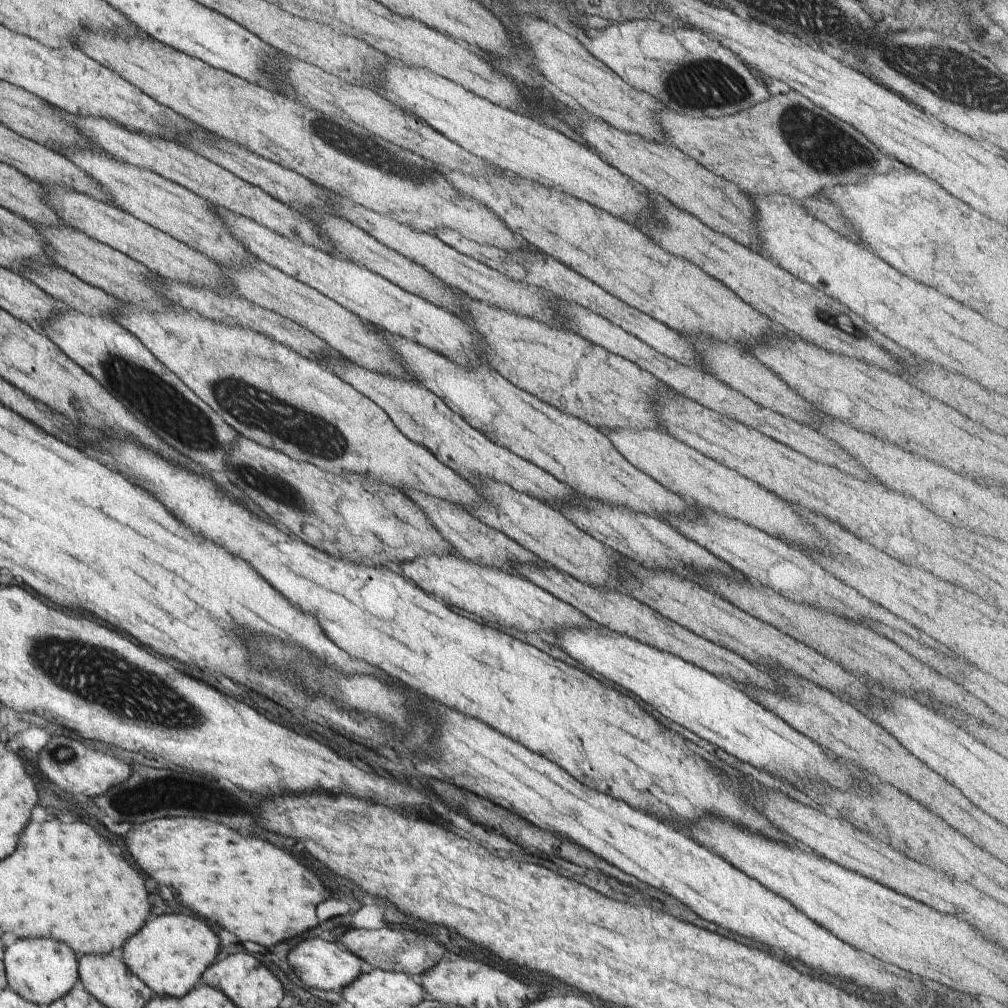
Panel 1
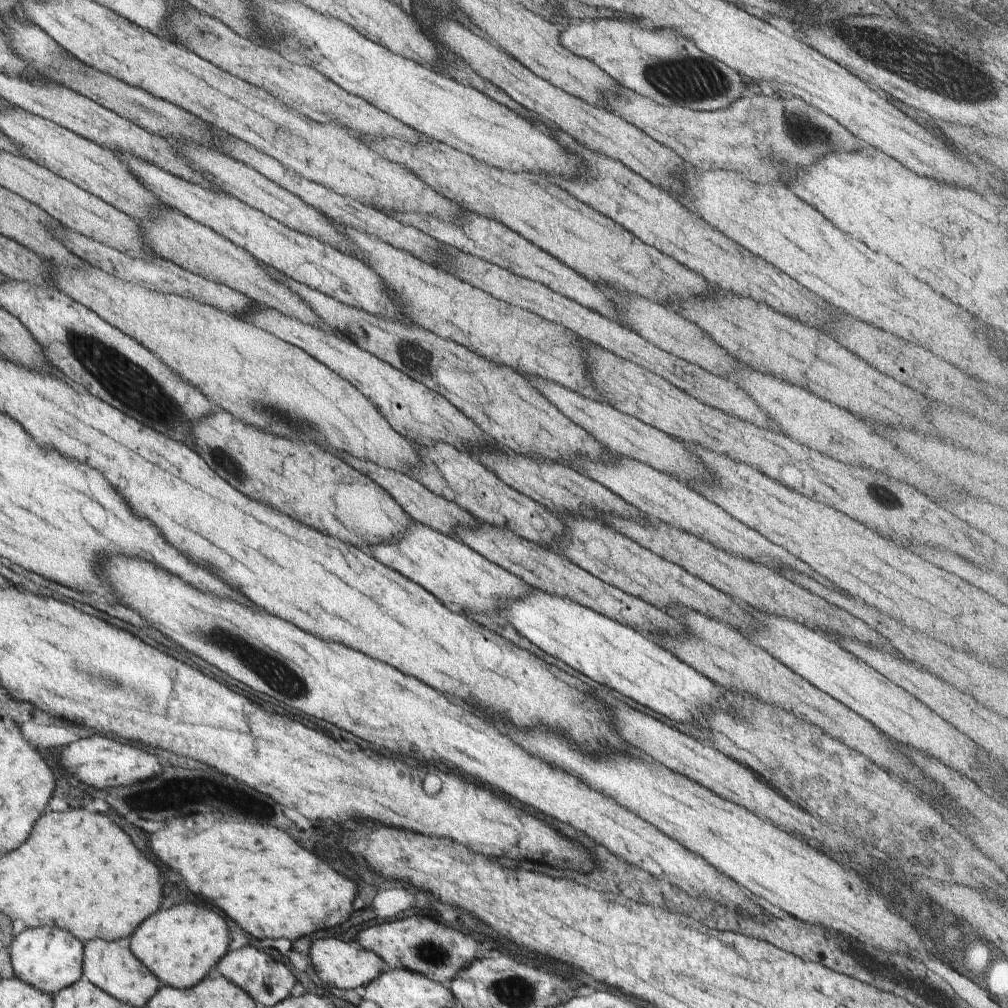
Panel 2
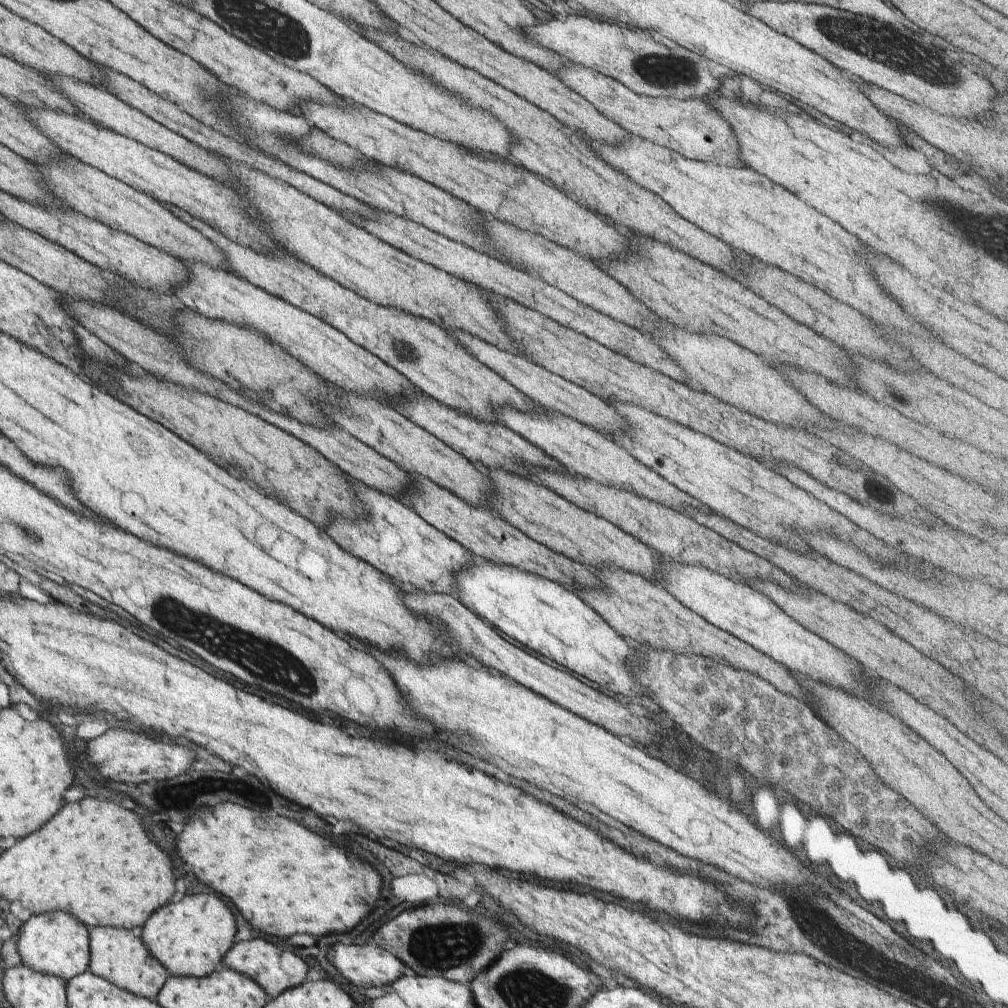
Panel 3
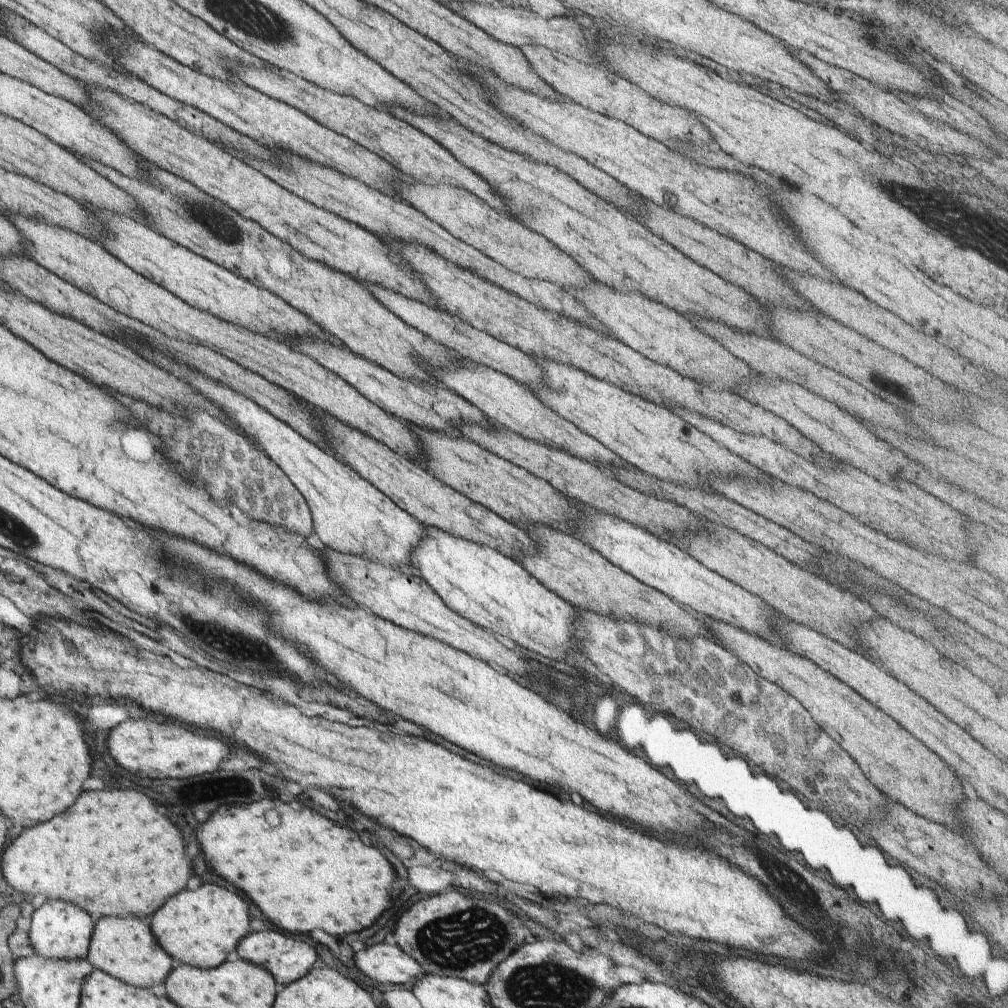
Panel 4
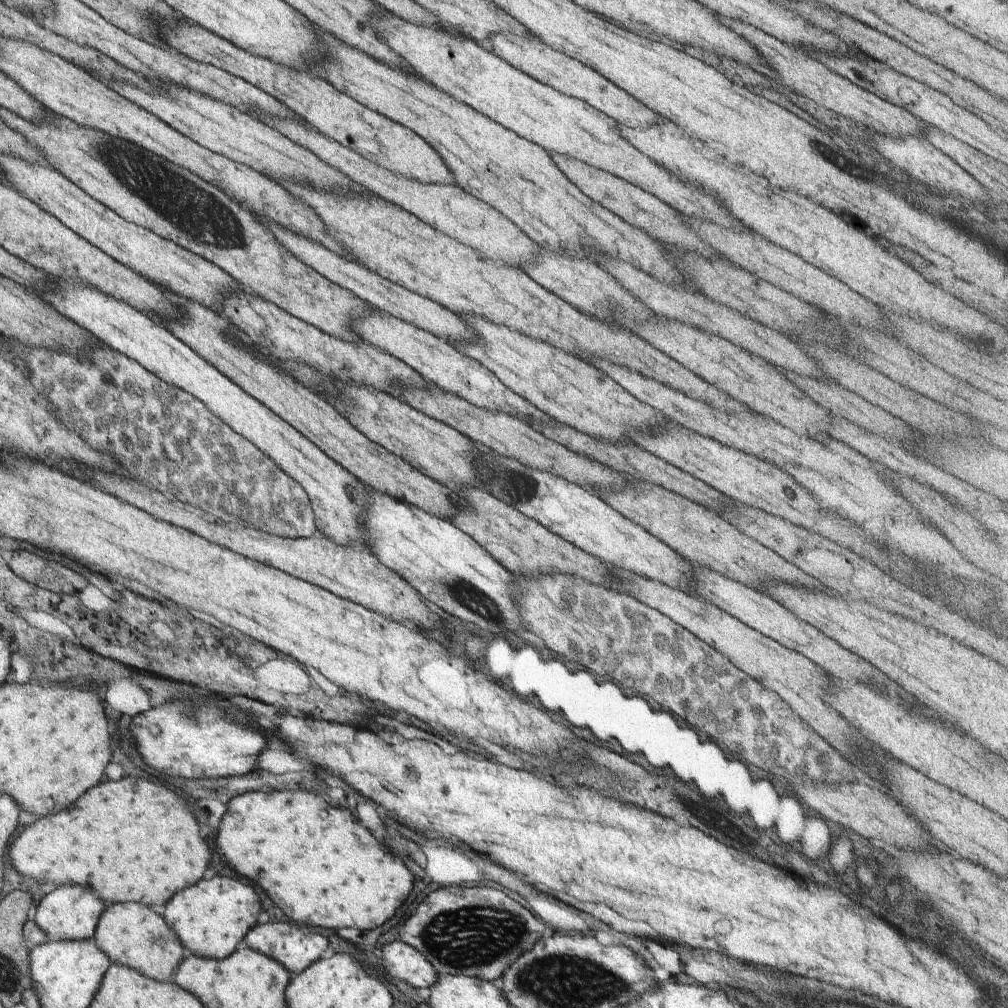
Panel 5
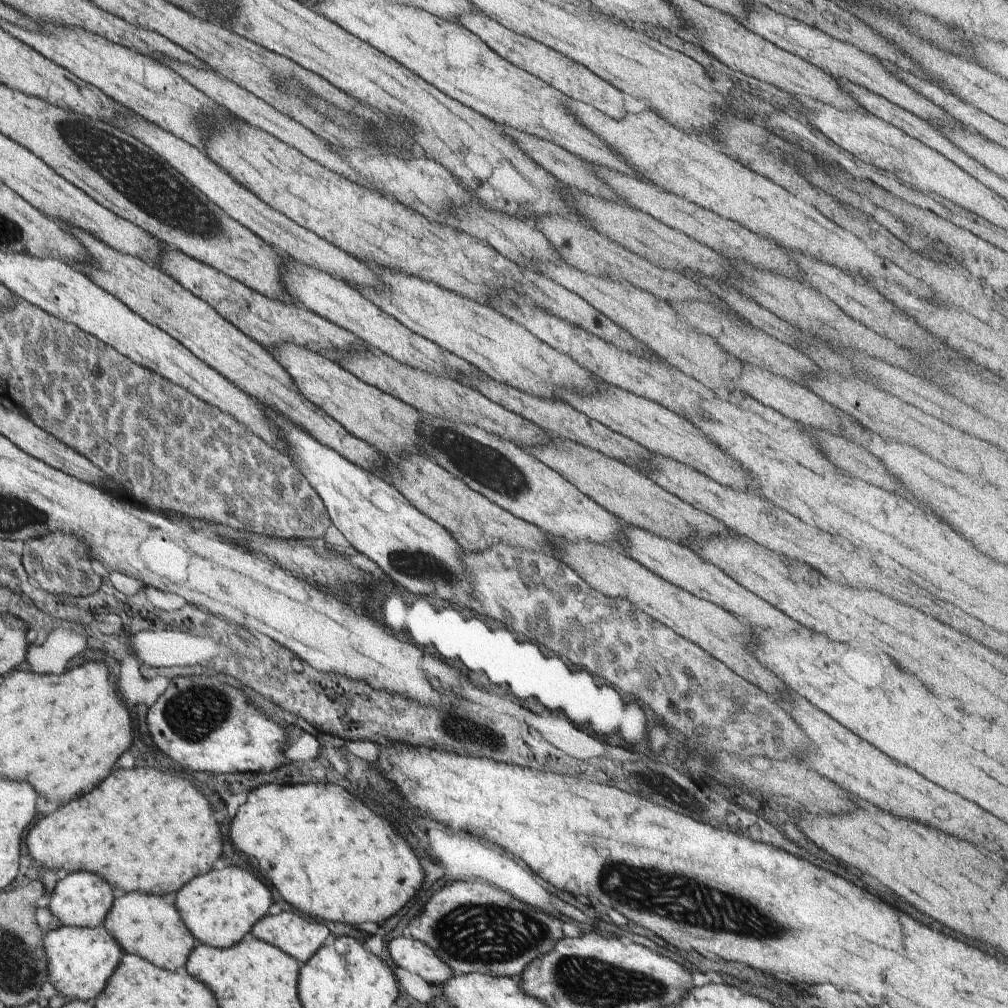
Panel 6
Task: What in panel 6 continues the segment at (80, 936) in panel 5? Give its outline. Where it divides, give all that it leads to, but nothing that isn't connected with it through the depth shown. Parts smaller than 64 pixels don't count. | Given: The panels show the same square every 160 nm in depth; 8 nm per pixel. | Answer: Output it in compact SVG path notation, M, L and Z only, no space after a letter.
M78 871L68 874L66 878L57 882L51 894L48 909L64 927L93 929L106 920L116 895L114 888L102 876L88 871Z

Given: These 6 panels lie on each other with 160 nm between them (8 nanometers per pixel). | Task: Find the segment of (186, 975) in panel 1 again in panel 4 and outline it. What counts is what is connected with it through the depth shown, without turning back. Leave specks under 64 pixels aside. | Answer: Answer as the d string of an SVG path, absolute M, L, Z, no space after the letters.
M202 883L196 890L176 894L148 920L158 942L176 960L176 964L199 969L220 966L250 931L248 904L244 898L224 886L209 883Z

